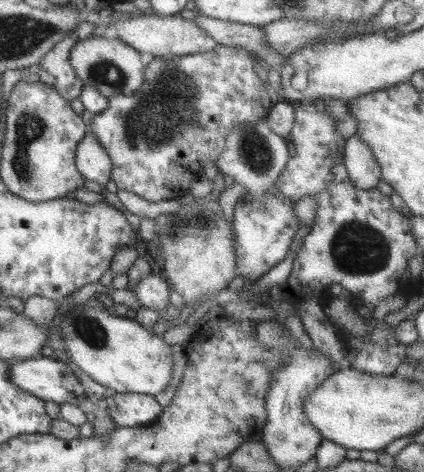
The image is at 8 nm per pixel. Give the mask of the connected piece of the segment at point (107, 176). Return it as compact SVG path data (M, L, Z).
M88 132L76 148L76 167L86 180L105 186L111 179L112 162L100 141Z

